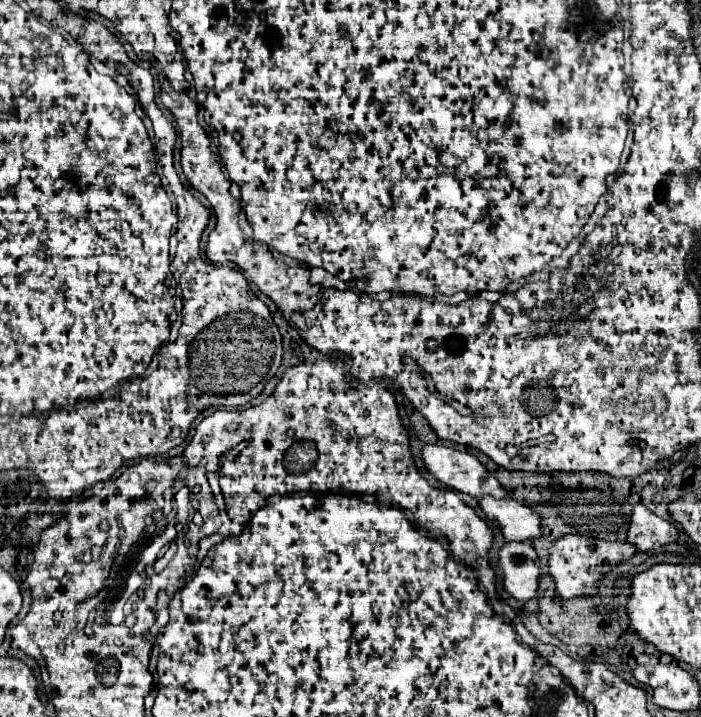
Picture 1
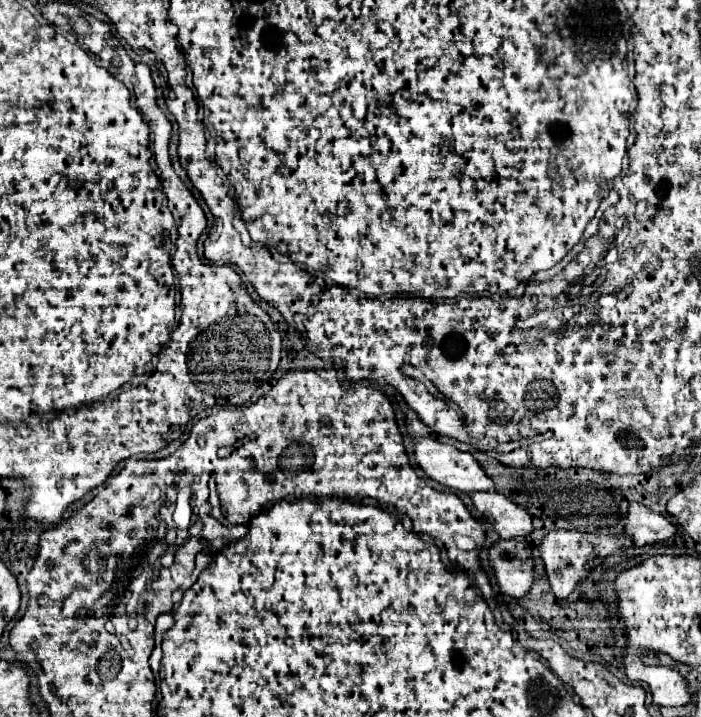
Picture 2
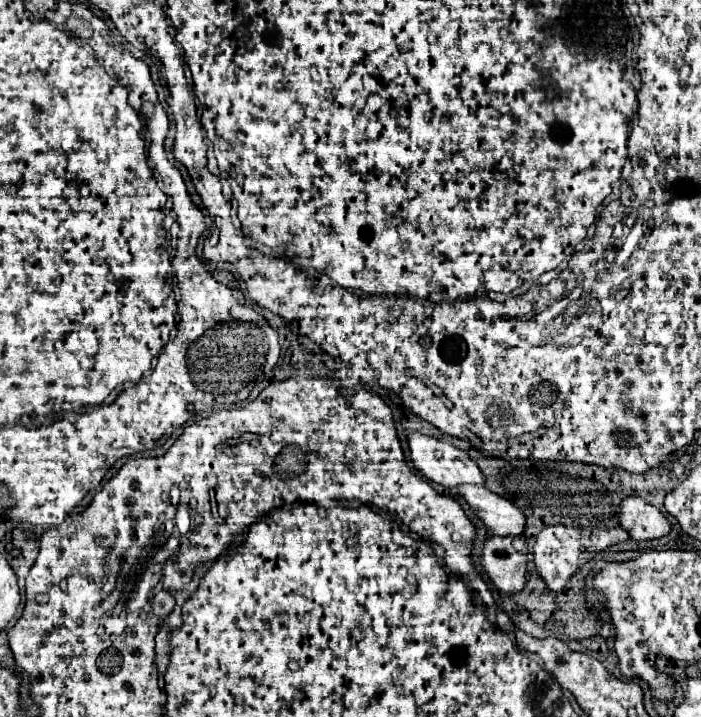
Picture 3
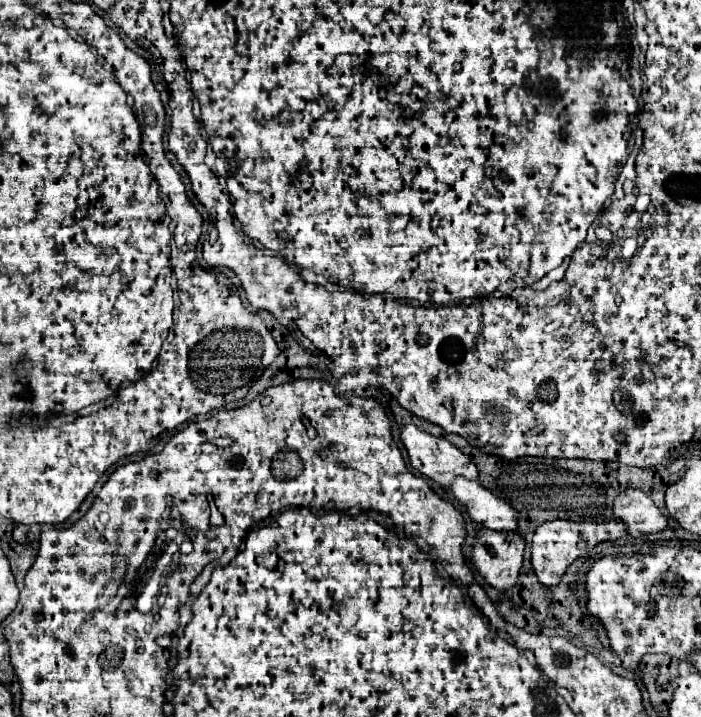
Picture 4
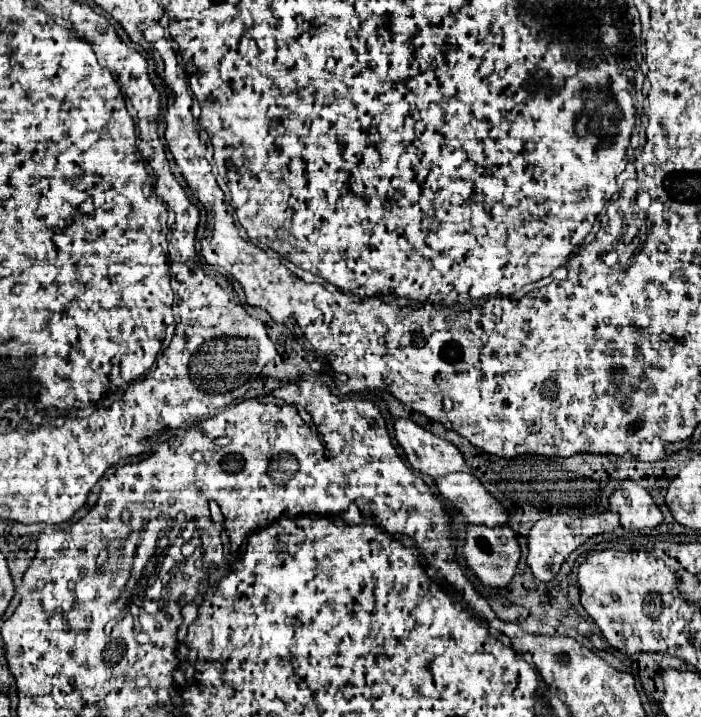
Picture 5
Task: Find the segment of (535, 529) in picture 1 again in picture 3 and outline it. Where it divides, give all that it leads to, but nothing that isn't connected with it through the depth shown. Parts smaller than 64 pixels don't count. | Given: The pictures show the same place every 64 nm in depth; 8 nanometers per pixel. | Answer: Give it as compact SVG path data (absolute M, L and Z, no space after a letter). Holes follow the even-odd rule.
M460 484L456 490L468 502L474 516L478 516L492 534L498 536L522 534L524 514L512 502L476 484Z

